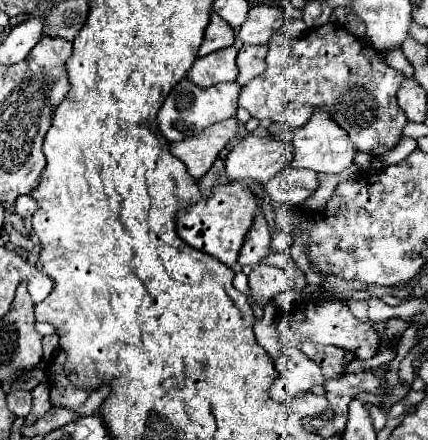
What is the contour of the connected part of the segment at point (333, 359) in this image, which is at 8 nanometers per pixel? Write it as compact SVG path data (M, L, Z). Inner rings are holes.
M304 343L300 345L300 349L306 351L306 355L320 365L326 379L338 379L344 373L344 369L356 359L354 355L350 355L350 351L334 347L334 345Z

